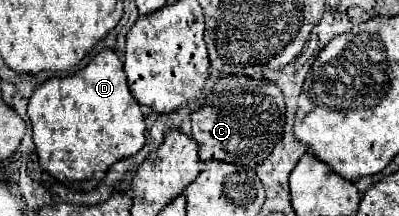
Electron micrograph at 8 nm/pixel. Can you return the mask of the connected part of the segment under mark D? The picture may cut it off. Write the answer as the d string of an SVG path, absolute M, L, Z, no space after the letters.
M103 47L83 69L69 77L41 83L29 101L29 119L39 165L55 179L79 189L93 189L109 165L135 155L145 145L145 117L133 99L119 55Z

